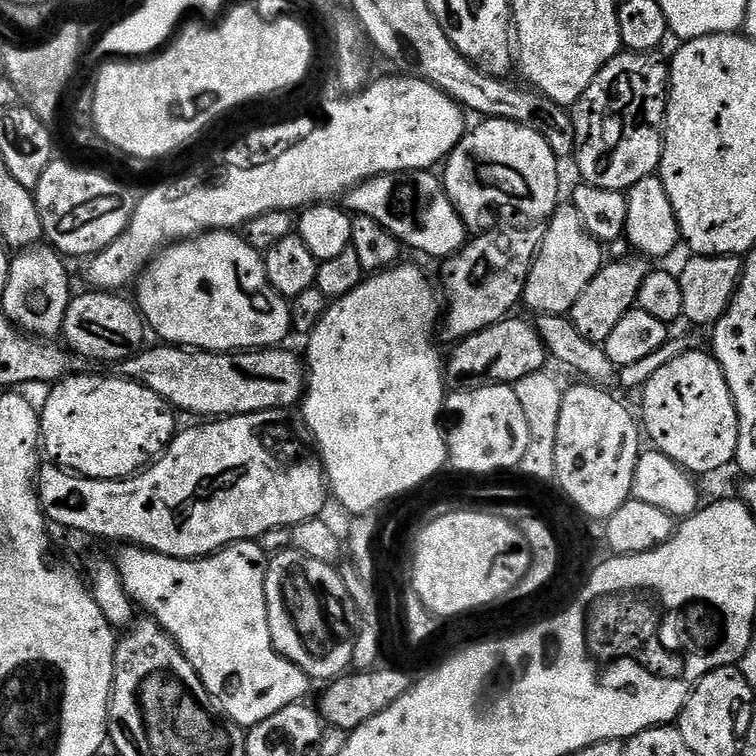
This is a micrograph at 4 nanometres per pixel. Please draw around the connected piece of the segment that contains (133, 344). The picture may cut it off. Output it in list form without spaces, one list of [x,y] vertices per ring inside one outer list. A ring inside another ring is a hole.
[[[92,294],[96,296],[73,295],[72,302],[66,310],[63,338],[72,343],[73,353],[87,356],[89,361],[112,360],[119,362],[135,356],[145,347],[144,330],[146,324],[138,318],[135,303],[123,300],[120,294]],[[137,316],[137,320],[136,320]]]

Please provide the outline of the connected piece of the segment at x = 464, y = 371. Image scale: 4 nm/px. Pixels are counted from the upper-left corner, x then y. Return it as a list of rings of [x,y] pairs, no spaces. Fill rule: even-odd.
[[[505,318],[490,324],[476,333],[470,334],[455,345],[452,353],[447,353],[444,374],[449,389],[463,390],[479,388],[482,384],[515,385],[526,374],[545,371],[549,363],[548,347],[536,332],[533,323]]]

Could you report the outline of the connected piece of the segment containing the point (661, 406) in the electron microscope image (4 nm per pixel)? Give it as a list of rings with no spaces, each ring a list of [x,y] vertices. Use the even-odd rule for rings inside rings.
[[[684,352],[662,366],[642,387],[642,428],[647,439],[649,436],[656,443],[655,451],[669,456],[689,474],[716,472],[731,465],[738,450],[736,403],[715,355],[705,352]]]

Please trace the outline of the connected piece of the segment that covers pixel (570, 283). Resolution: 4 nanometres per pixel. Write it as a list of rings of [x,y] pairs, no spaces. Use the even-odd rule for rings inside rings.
[[[568,202],[557,207],[546,227],[540,238],[540,249],[536,251],[536,261],[532,264],[524,287],[522,304],[523,307],[528,307],[532,314],[563,316],[571,313],[582,290],[586,290],[586,286],[590,286],[590,282],[600,273],[602,244],[589,234],[582,218],[578,218],[578,210]]]

